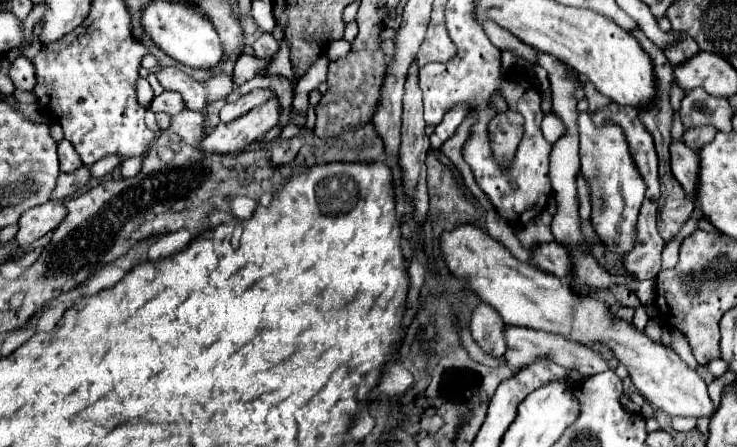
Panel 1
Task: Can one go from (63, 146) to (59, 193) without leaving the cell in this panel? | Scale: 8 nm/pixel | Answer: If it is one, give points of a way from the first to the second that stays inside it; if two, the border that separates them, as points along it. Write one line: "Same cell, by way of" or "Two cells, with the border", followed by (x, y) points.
Two cells, with the border (61, 172), (71, 173), (77, 171), (80, 167), (83, 167), (83, 164)

